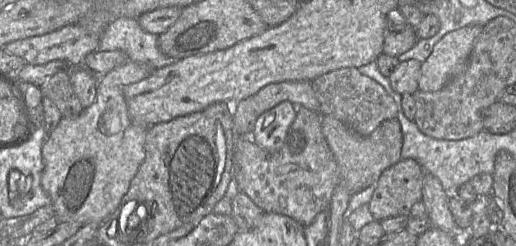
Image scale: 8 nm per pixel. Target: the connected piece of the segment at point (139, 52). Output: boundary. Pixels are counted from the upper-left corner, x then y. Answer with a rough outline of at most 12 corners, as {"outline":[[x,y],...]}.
{"outline":[[137,19],[109,24],[96,51],[122,51],[153,70],[178,62]]}

